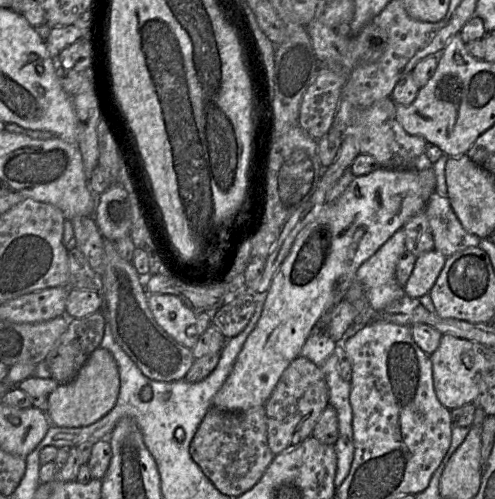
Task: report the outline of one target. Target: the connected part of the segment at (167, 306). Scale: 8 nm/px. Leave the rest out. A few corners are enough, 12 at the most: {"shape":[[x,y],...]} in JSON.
{"shape":[[149,294],[156,323],[190,350],[211,325],[175,295]]}

